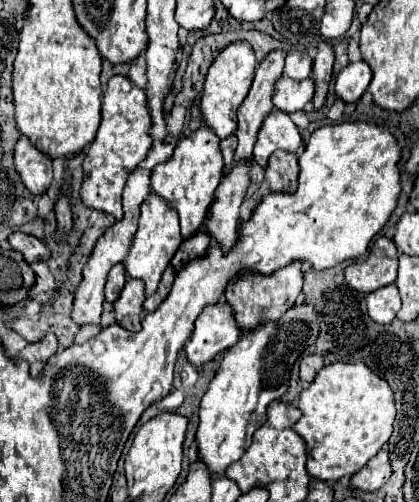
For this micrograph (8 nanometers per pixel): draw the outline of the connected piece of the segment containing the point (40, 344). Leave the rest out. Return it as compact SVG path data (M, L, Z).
M50 333L46 335L42 341L36 341L36 343L28 343L18 355L16 359L24 359L30 363L30 373L32 375L40 375L42 369L46 367L48 359L58 351L58 341L56 337Z

